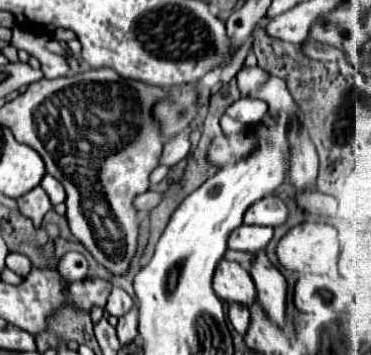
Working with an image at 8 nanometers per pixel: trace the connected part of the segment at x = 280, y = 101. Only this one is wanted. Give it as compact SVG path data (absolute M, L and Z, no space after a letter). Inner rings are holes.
M270 77L270 83L266 83L266 87L262 87L256 97L266 101L270 107L268 111L274 111L274 115L278 115L278 111L290 111L290 105L296 105L286 89L286 83L278 77Z

